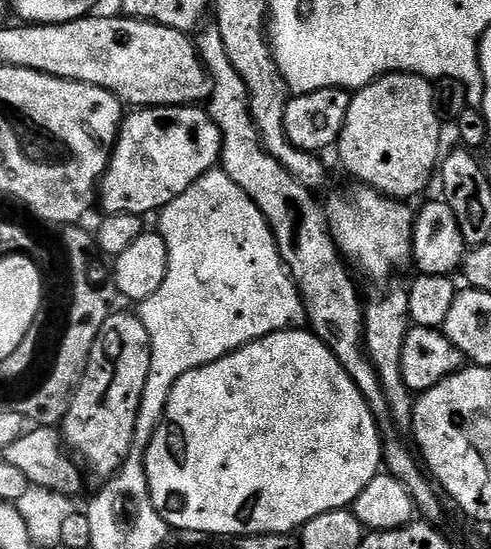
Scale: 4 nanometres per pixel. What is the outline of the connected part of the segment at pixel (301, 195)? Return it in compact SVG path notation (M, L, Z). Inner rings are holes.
M204 25L199 28L194 42L210 80L206 110L214 125L218 125L219 166L230 177L230 181L234 181L234 185L238 185L238 189L242 189L242 193L246 193L246 197L250 197L250 201L258 205L262 217L266 217L280 260L295 281L300 294L308 318L307 330L317 335L322 345L326 345L326 349L330 349L330 353L338 357L338 365L346 369L350 381L358 385L358 393L362 393L362 397L368 402L368 408L372 410L372 416L376 418L376 426L382 436L383 470L398 477L398 481L406 485L410 497L416 502L421 520L433 525L439 524L439 519L444 515L444 507L440 504L441 496L413 450L410 447L408 449L400 440L401 432L392 419L382 381L370 361L368 350L364 348L364 310L356 287L352 284L353 272L332 240L321 200L319 203L312 196L315 195L313 188L302 186L262 145L260 134L250 117L246 87L242 85L242 77L238 77L238 69L230 65L226 45L222 45L222 33L218 33L214 25Z

